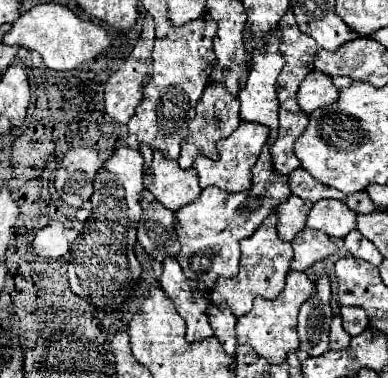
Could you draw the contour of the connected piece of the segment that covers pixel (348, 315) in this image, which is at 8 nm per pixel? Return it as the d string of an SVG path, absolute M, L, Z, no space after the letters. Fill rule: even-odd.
M341 307L341 317L343 317L345 331L349 335L359 335L369 325L367 313L361 307Z

